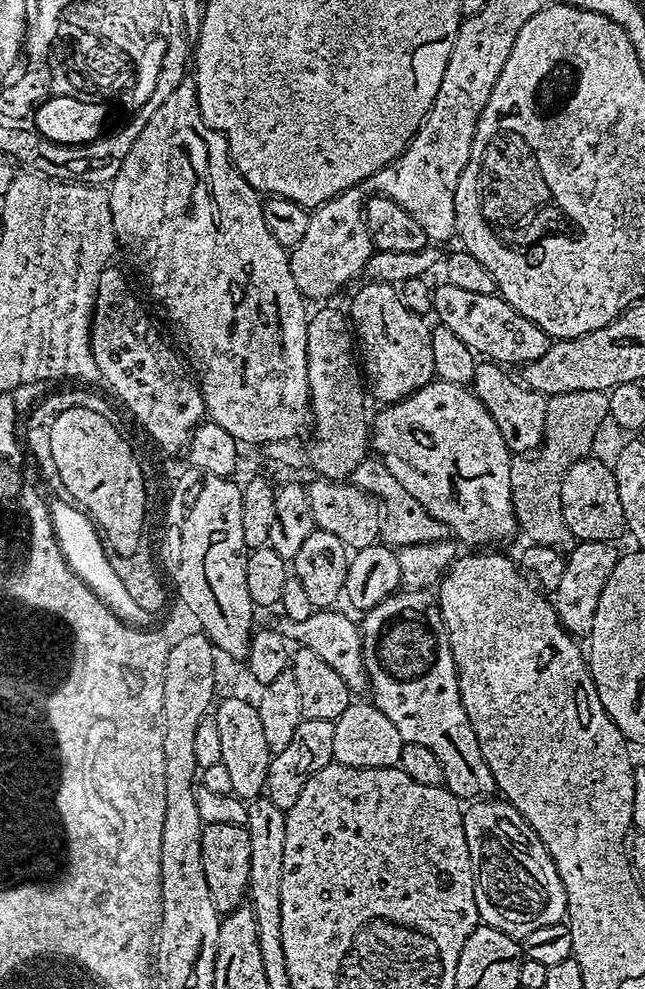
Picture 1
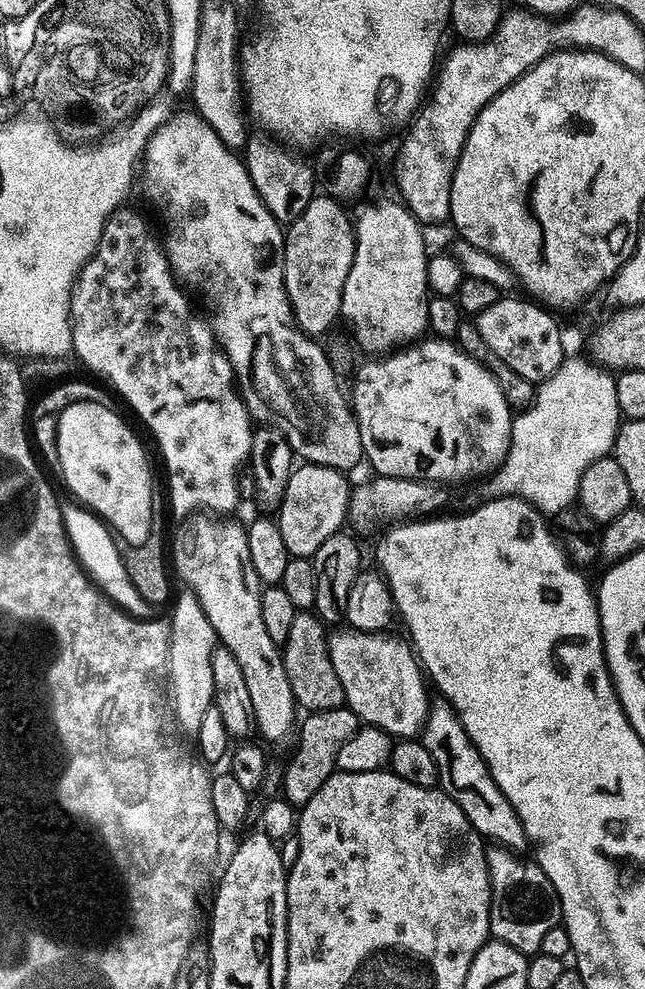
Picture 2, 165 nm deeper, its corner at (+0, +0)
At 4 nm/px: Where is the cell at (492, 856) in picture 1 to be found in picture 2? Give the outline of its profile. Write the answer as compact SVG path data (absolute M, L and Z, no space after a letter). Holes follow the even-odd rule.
M492 847L486 852L490 878L488 888L492 892L489 933L495 939L514 946L514 950L525 954L539 953L542 937L561 923L560 899L556 896L550 878L546 878L535 859L523 860L520 857L522 855L509 847Z

